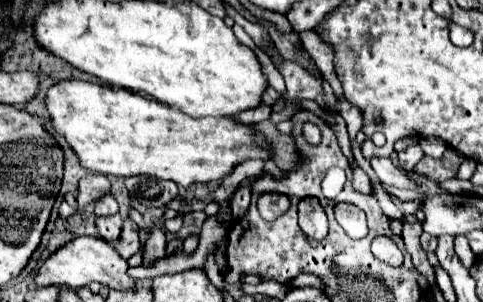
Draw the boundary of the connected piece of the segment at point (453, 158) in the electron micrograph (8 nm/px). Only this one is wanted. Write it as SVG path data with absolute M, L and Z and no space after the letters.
M448 148L442 158L430 158L430 156L422 158L422 160L418 162L418 166L416 166L414 172L424 174L424 176L428 176L428 178L432 178L432 180L442 182L442 180L456 178L456 176L458 176L458 168L460 168L460 164L462 164L464 160L466 160L466 158L464 158L460 152L456 152L454 148Z

